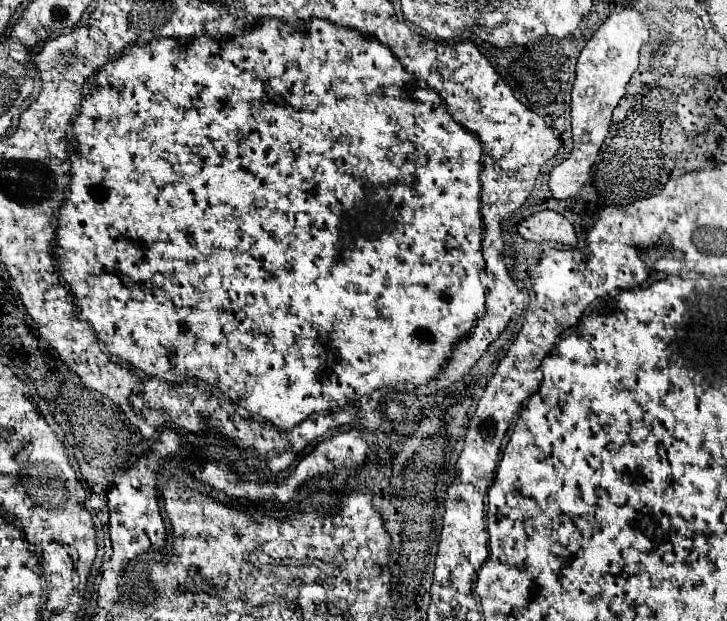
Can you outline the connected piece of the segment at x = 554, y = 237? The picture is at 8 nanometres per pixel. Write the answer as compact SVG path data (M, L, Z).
M543 210L523 218L517 224L517 234L531 242L551 240L551 242L561 242L565 246L577 244L577 236L571 222L565 216L551 210Z

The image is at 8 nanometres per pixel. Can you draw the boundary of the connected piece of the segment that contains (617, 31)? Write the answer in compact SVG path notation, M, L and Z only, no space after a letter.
M625 6L613 12L587 42L577 60L577 78L571 90L571 124L573 124L573 150L565 162L555 166L549 174L549 190L555 200L573 198L579 188L589 180L591 166L599 154L599 148L609 132L611 112L625 94L625 86L631 74L637 70L637 58L641 46L649 40L645 20L637 10Z

